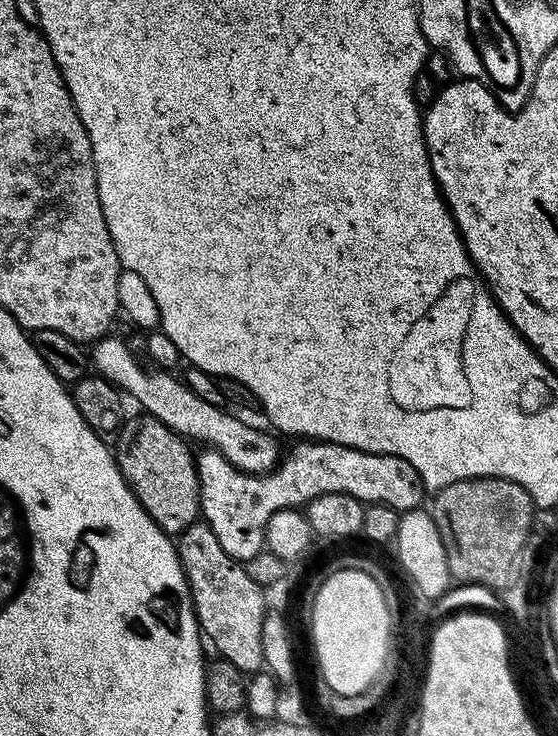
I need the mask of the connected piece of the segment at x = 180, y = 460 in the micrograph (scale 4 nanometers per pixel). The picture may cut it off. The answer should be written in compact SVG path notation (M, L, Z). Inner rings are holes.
M139 414L125 419L123 428L116 438L114 455L120 468L122 478L130 486L130 490L138 498L138 502L150 514L150 518L159 528L169 534L179 534L187 530L191 524L197 523L200 510L200 479L196 473L196 456L191 452L189 441L178 435L170 426L163 424L158 418L147 414Z

